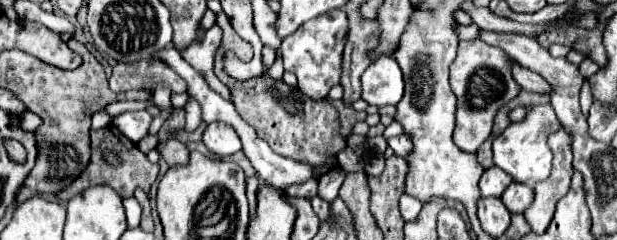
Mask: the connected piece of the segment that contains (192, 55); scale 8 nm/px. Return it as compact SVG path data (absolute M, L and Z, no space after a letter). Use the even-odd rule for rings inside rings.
M214 24L212 28L209 28L205 32L205 38L203 38L203 44L199 44L199 48L187 48L183 52L183 58L193 66L197 68L197 72L203 74L205 82L217 90L221 96L225 96L227 100L231 100L231 92L229 88L225 88L219 78L213 74L213 58L215 58L215 52L219 48L219 42L221 42L222 30L217 24Z

